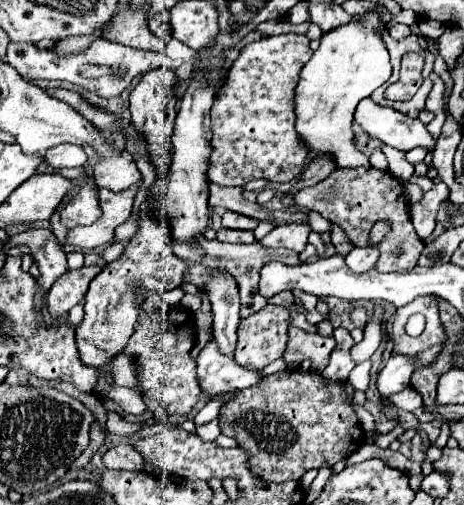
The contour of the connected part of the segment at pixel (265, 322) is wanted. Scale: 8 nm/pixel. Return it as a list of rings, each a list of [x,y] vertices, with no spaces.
[[[265,305],[261,311],[241,319],[237,363],[251,369],[263,369],[265,365],[283,357],[289,341],[289,309],[283,305]]]

